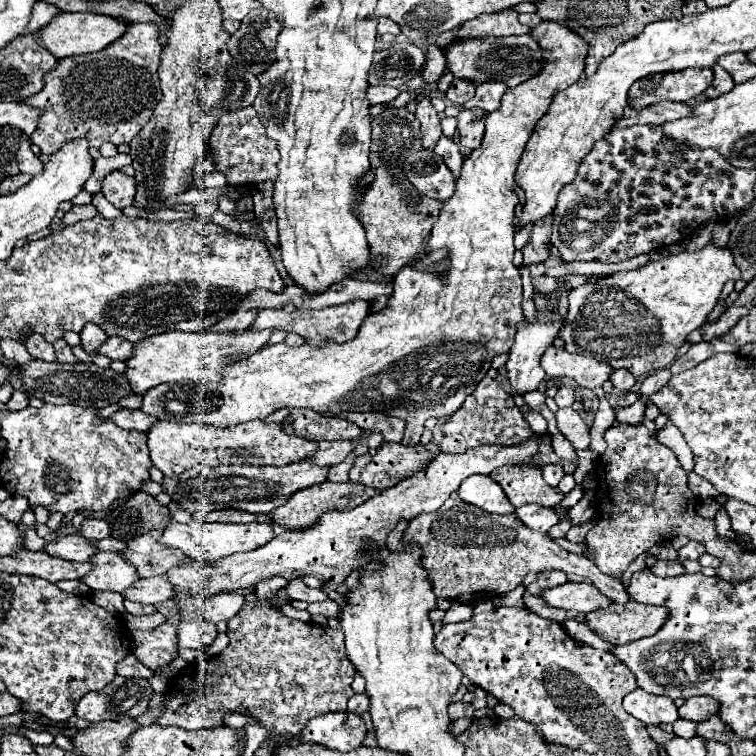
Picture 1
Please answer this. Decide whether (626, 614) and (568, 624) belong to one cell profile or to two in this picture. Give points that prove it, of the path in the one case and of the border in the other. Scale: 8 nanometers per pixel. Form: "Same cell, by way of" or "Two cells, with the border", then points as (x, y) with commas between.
Two cells, with the border (585, 623), (595, 635), (599, 635), (603, 641), (607, 641), (612, 646)

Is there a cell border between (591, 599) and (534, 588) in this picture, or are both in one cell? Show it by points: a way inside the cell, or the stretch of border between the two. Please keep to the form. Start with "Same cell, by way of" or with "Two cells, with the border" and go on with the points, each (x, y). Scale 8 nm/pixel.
Two cells, with the border (540, 595), (542, 593), (542, 590), (552, 589), (553, 587), (564, 585), (565, 583), (568, 583), (568, 581)

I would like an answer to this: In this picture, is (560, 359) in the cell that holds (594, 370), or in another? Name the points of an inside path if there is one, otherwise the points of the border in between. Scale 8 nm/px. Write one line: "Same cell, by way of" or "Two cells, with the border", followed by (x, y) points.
Same cell, by way of (577, 366)

